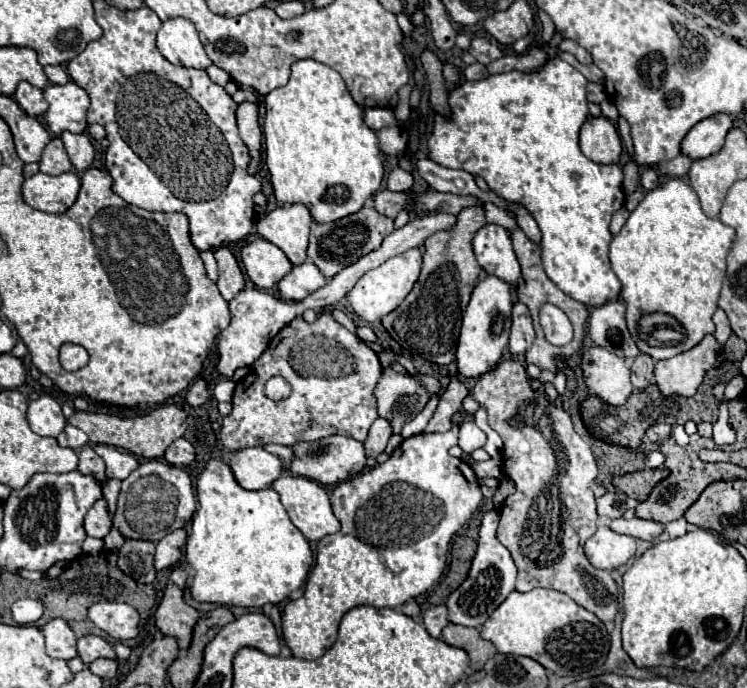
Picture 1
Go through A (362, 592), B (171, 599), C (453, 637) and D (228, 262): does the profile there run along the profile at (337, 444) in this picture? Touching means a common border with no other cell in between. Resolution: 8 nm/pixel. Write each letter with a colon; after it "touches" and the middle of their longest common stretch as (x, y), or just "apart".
A: touches (348, 478)
B: apart
C: apart
D: apart

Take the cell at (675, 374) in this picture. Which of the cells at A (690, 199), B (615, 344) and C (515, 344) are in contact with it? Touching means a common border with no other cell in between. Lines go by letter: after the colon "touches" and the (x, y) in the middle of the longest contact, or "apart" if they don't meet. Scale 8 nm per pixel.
A: touches (685, 350)
B: apart
C: apart

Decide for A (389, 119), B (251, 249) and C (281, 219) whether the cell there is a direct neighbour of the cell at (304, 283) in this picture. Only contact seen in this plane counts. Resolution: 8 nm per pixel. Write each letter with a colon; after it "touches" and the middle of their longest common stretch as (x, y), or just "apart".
A: apart
B: touches (283, 276)
C: touches (301, 263)

